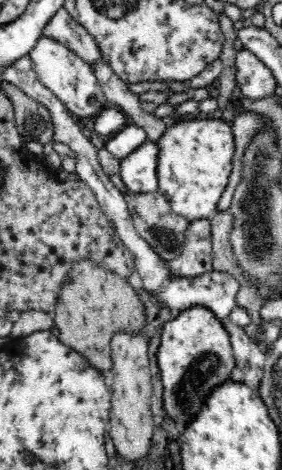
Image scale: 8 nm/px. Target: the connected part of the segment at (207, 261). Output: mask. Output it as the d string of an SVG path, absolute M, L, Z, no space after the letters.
M205 218L192 220L185 229L184 245L180 255L169 261L172 272L195 276L212 269L210 224Z

